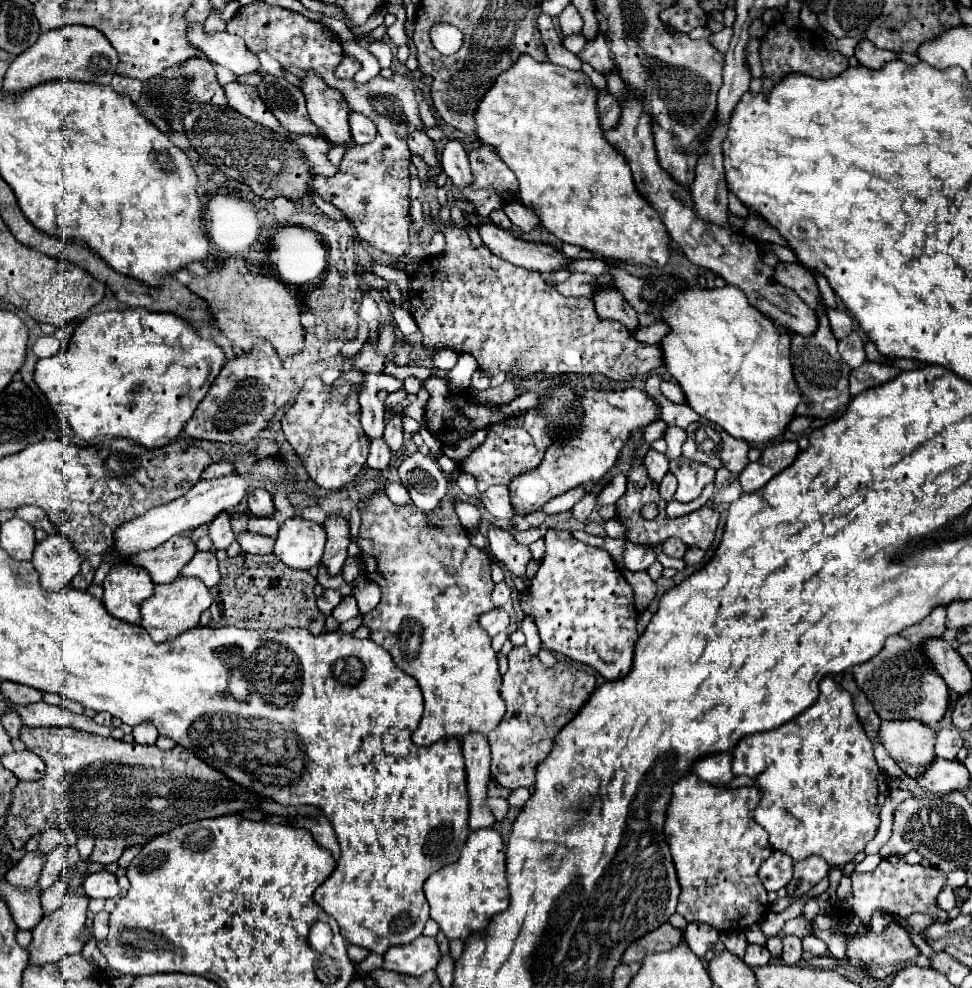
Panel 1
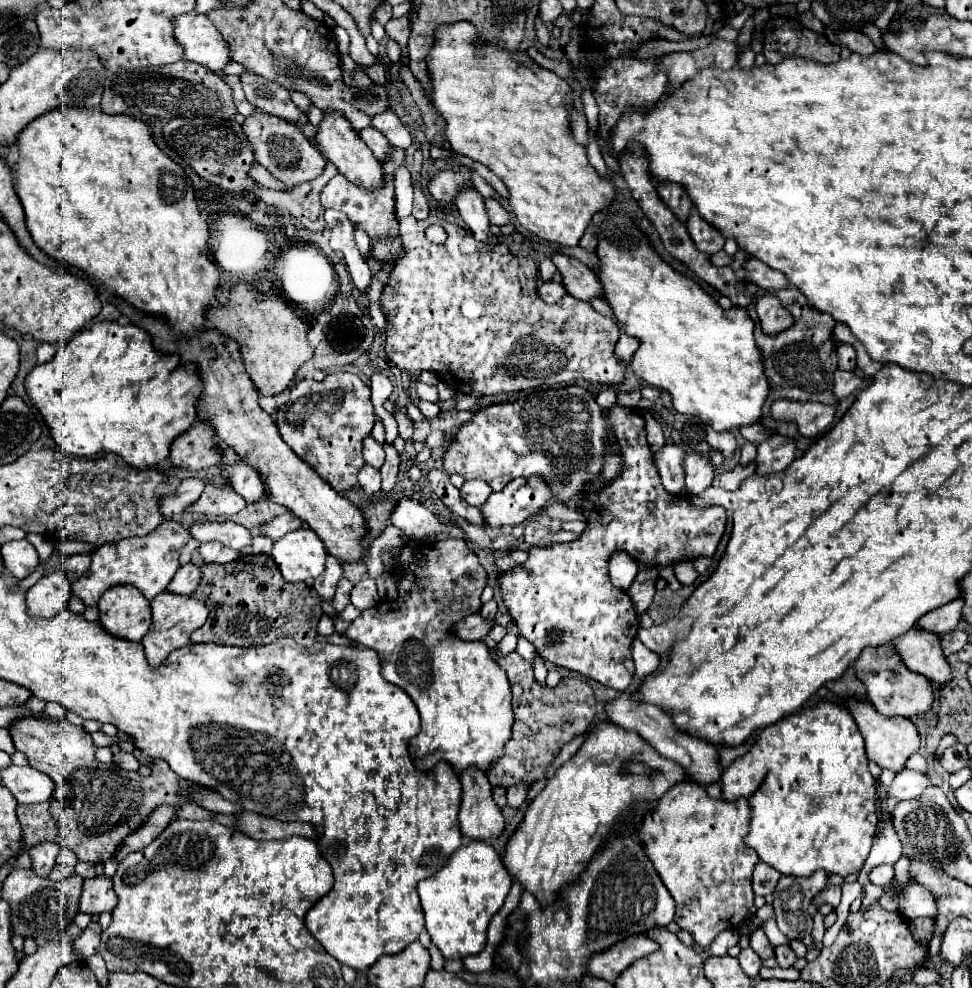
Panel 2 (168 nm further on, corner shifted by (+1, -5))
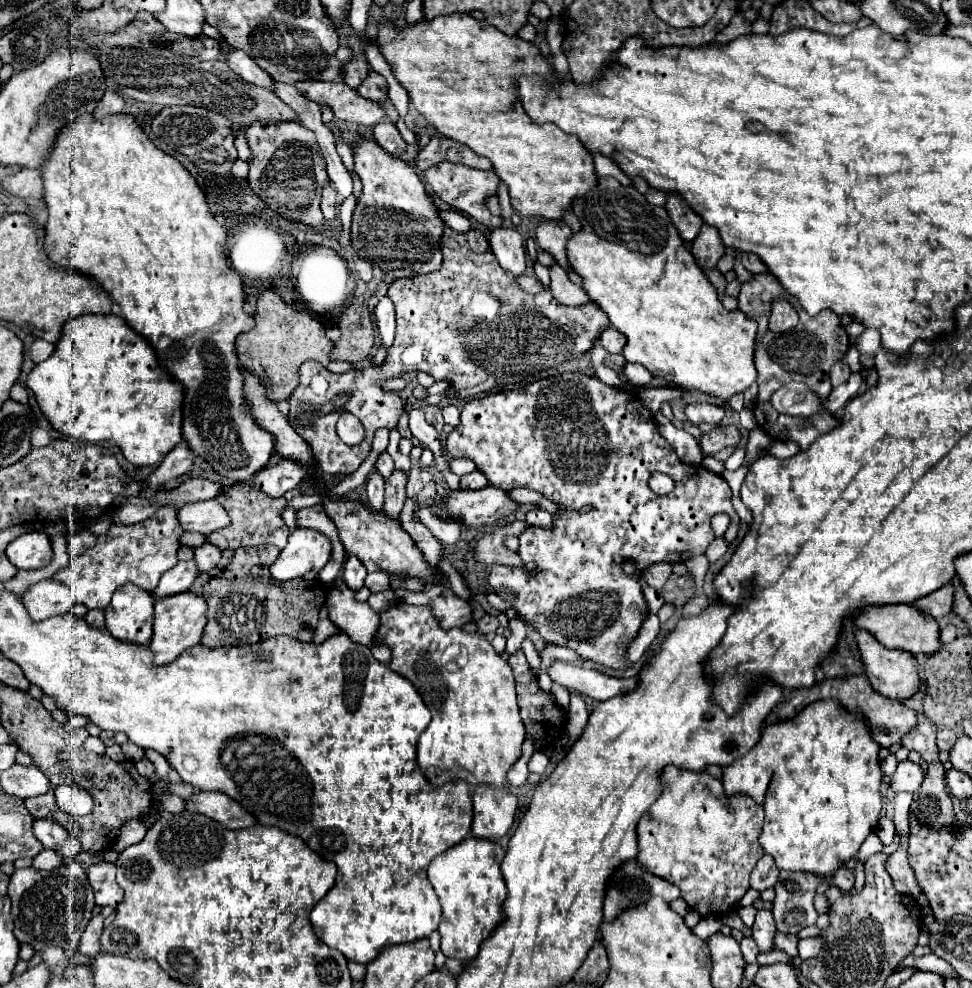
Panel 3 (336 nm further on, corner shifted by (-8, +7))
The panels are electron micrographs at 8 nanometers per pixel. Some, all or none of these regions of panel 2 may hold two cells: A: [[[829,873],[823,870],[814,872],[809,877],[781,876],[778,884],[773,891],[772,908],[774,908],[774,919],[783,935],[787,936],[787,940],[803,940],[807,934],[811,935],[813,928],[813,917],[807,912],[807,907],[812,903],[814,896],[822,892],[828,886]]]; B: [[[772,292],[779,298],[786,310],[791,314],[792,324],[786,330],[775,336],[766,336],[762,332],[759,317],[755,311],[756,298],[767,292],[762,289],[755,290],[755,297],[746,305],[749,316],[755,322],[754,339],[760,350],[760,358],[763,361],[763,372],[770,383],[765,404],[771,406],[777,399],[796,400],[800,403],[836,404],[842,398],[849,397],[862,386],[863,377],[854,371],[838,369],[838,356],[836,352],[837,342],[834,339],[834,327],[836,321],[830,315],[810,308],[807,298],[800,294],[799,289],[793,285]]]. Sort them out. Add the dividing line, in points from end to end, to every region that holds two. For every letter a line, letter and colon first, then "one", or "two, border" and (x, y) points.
A: one
B: two, border (838, 369), (833, 375), (832, 382), (833, 392), (838, 401)

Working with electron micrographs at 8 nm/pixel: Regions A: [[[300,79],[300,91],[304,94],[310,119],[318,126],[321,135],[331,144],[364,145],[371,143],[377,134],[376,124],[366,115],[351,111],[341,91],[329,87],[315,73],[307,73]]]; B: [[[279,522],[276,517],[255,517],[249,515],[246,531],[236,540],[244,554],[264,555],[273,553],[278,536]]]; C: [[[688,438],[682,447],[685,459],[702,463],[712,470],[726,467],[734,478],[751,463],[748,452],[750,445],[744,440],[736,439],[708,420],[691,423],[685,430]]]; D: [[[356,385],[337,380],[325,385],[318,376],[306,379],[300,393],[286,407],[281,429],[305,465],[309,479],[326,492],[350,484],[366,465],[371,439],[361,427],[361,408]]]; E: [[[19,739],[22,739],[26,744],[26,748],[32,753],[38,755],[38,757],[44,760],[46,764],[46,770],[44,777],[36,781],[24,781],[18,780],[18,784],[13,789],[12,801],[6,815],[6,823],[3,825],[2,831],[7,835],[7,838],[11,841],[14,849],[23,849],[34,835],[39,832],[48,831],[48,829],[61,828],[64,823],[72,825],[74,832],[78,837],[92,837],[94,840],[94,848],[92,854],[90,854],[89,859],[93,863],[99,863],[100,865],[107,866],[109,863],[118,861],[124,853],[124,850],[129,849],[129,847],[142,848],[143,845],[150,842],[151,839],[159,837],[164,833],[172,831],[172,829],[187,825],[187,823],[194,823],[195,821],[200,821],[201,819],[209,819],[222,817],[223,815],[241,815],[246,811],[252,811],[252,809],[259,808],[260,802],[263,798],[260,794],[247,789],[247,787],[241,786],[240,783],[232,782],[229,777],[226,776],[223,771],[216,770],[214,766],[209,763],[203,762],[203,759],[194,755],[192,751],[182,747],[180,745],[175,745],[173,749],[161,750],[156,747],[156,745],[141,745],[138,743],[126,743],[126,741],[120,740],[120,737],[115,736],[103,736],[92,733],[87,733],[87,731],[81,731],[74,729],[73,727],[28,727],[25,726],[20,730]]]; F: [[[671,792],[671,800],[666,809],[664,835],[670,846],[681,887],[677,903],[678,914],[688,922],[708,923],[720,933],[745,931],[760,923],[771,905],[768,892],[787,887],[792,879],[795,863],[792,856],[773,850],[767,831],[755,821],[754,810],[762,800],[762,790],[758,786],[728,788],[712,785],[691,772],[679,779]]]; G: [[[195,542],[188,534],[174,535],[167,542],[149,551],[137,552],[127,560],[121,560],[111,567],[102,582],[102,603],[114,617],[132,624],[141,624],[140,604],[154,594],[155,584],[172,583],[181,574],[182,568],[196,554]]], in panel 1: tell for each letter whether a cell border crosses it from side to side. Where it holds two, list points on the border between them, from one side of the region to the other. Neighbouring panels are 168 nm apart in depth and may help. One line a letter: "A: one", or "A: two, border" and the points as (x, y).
A: two, border (351, 111), (348, 114), (348, 126), (352, 144)
B: two, border (247, 532), (272, 536), (274, 538)
C: one
D: one
E: one
F: two, border (773, 850), (757, 870), (757, 877), (767, 892)
G: two, border (126, 561), (141, 566), (154, 584)

